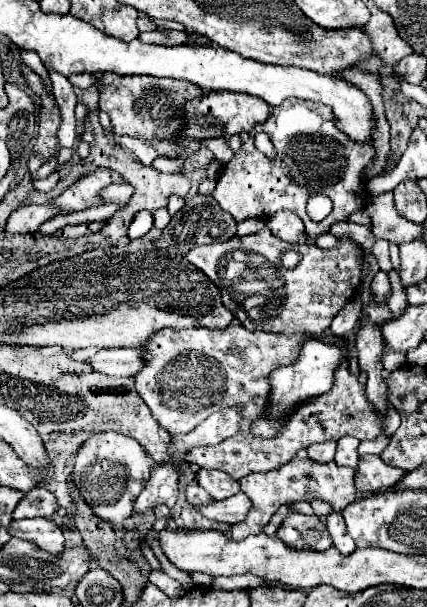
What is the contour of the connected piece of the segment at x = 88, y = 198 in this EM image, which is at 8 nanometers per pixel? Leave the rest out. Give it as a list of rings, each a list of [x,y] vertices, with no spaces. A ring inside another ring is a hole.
[[[102,168],[98,172],[92,172],[92,176],[86,176],[86,178],[78,180],[58,200],[52,200],[50,204],[62,208],[62,214],[70,214],[70,212],[78,212],[78,210],[102,204],[98,192],[100,192],[100,188],[104,188],[112,182],[120,184],[124,180],[116,172],[108,172],[108,170]]]

